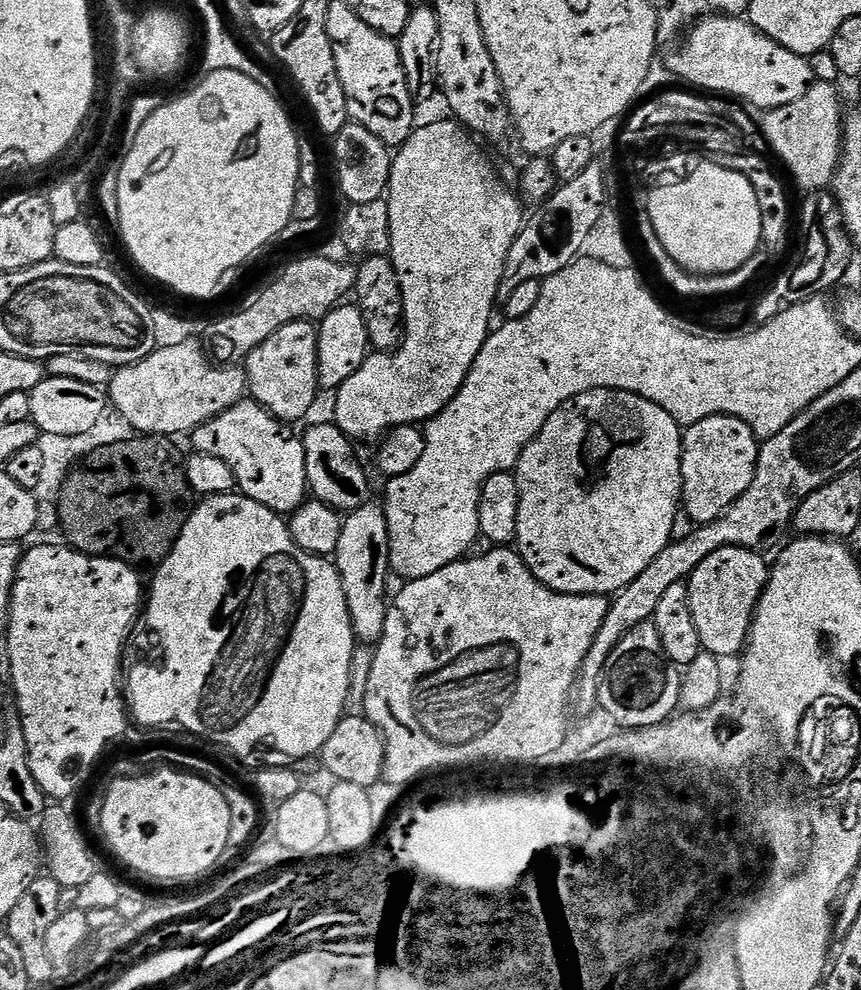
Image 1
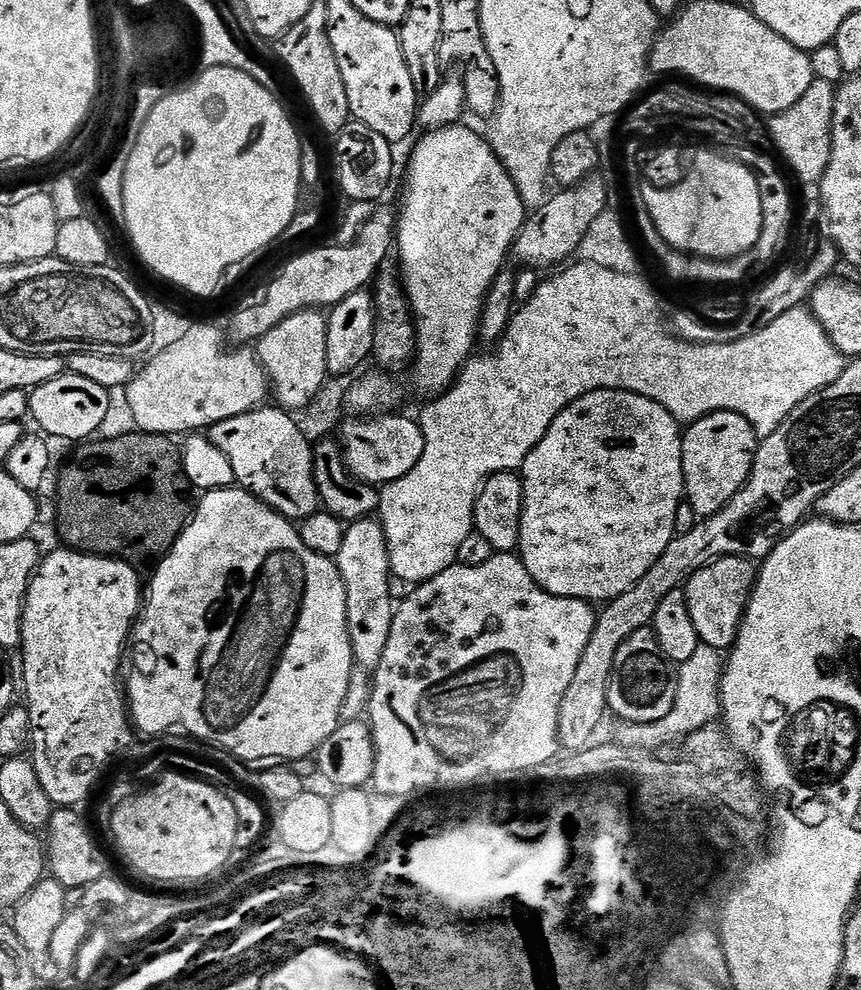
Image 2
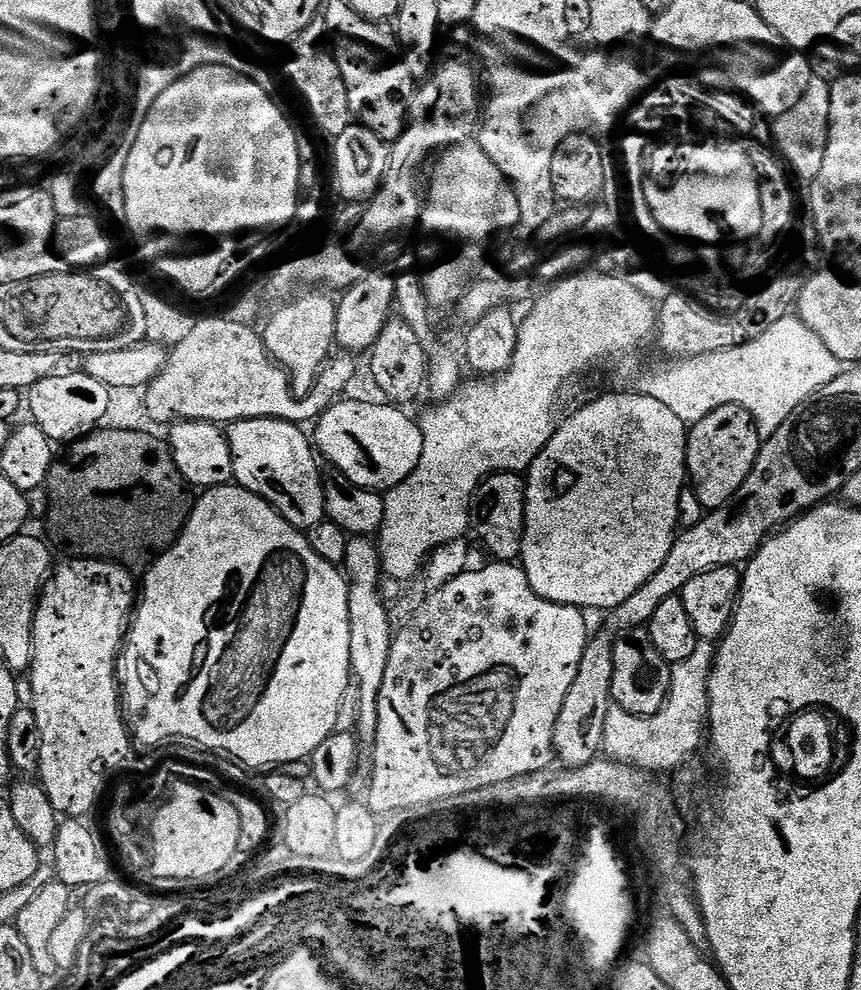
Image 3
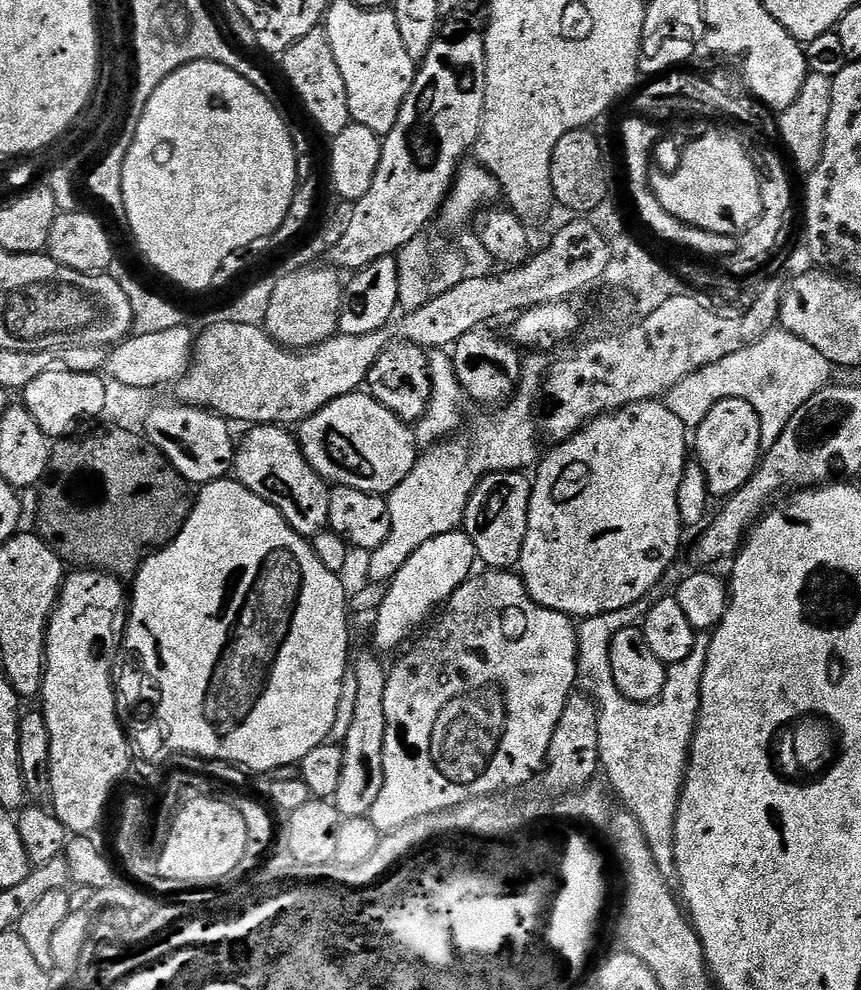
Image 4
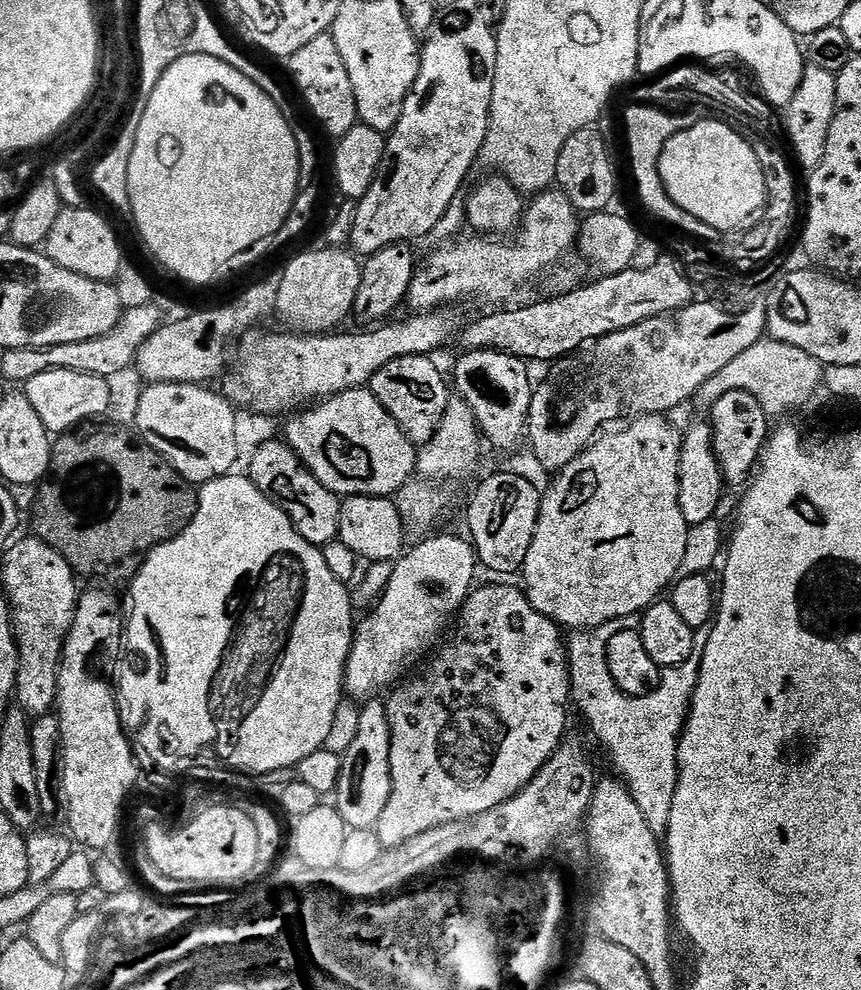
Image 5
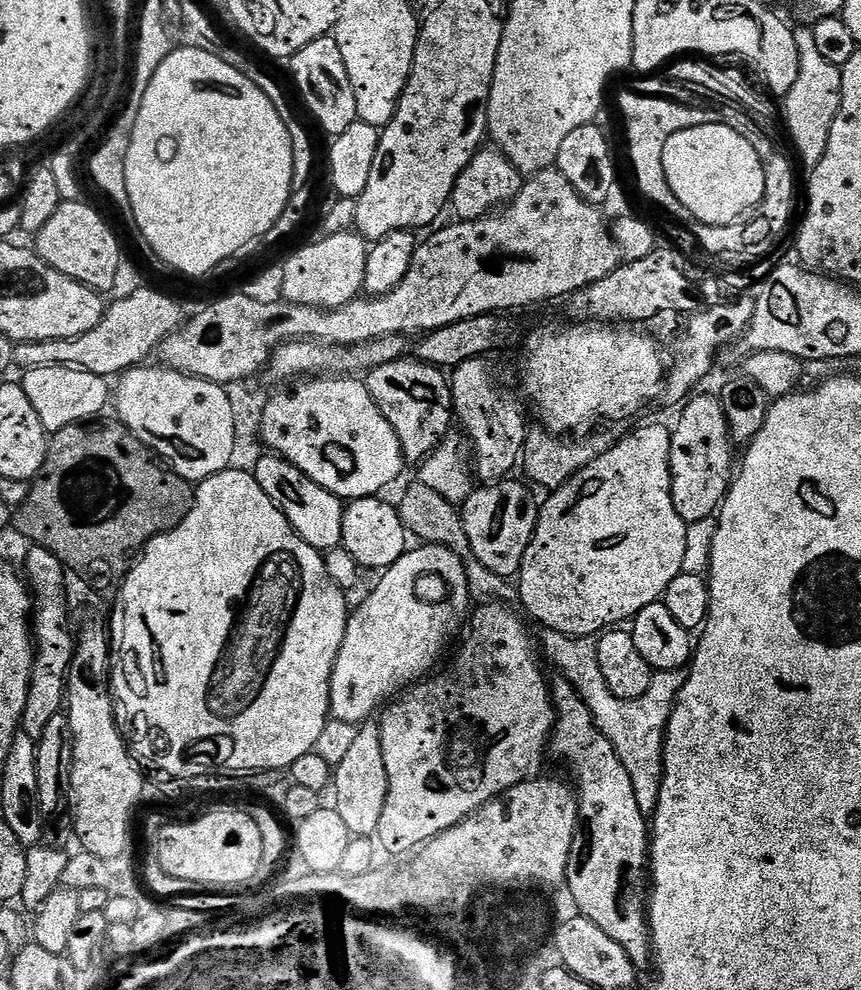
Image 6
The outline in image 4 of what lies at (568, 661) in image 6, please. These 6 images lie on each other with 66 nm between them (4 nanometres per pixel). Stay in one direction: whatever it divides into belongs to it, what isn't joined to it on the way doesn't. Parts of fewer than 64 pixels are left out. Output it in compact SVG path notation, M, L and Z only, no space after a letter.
M642 599L636 603L632 603L628 607L624 607L622 610L611 611L610 614L602 614L596 616L589 616L586 619L583 619L579 626L577 627L577 636L576 641L578 642L578 658L576 659L576 678L577 685L579 689L585 694L590 696L594 701L596 701L596 707L599 710L599 722L598 722L598 734L599 734L599 758L601 769L603 770L604 775L606 774L608 780L607 783L609 787L614 788L615 792L618 794L619 798L622 800L621 804L627 811L631 813L633 817L639 822L639 825L642 826L642 832L646 835L647 845L650 846L650 852L654 856L654 862L658 865L658 870L661 871L662 876L666 879L666 882L670 885L677 885L679 880L677 878L677 864L676 859L674 858L674 822L677 818L677 808L678 802L680 801L681 790L684 787L684 776L687 772L688 766L688 754L689 746L692 745L693 732L697 726L697 718L700 715L700 706L701 706L701 680L702 674L705 673L706 666L706 657L709 653L710 642L712 641L712 632L711 631L697 631L695 636L694 650L690 652L690 656L681 660L681 662L676 662L667 667L667 680L666 685L663 686L662 694L656 700L652 700L650 703L638 703L634 702L632 699L626 698L621 694L621 691L618 690L617 683L614 682L613 670L610 667L610 656L609 648L610 642L613 640L615 634L618 634L618 631L631 627L641 627L645 622L645 616L651 608L651 601L649 599Z

